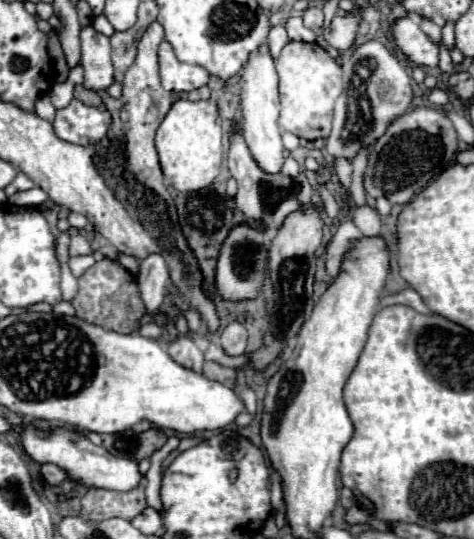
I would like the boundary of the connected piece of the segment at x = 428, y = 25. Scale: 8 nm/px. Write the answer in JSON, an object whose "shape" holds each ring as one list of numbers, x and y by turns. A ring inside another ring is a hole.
{"shape":[[422,18,422,20,420,20,420,26,422,26,422,30,424,30,424,32,434,40,434,42,438,42,438,44,442,42,442,32,440,32,440,28,438,28,432,20]]}

